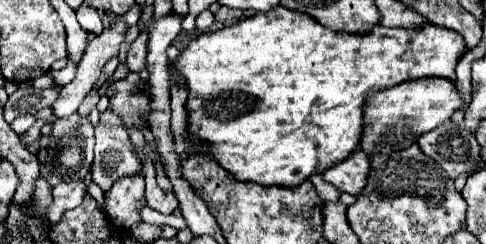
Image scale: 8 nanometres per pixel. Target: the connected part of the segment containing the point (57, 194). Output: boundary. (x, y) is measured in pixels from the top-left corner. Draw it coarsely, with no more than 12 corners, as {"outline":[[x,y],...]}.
{"outline":[[83,181],[59,183],[47,219],[57,225],[75,209],[85,193]]}

